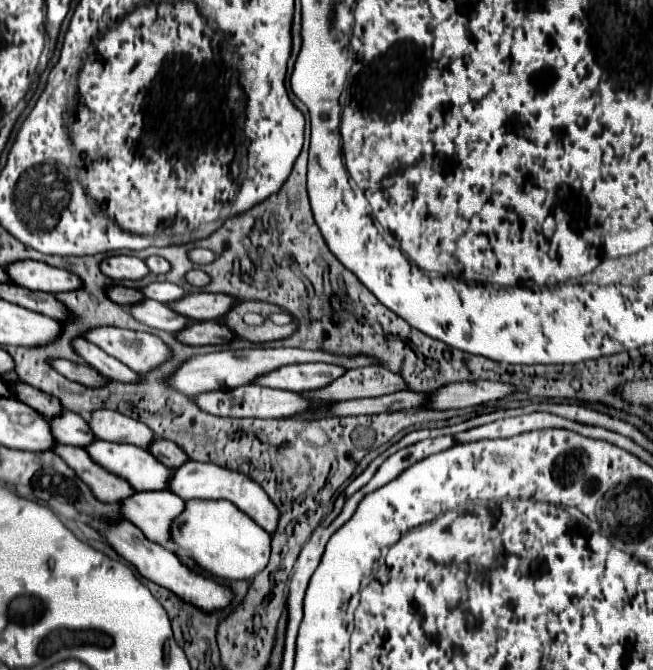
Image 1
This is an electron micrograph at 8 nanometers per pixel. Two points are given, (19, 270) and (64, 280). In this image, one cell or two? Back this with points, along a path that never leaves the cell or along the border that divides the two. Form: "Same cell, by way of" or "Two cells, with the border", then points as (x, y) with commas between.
Same cell, by way of (34, 280)

